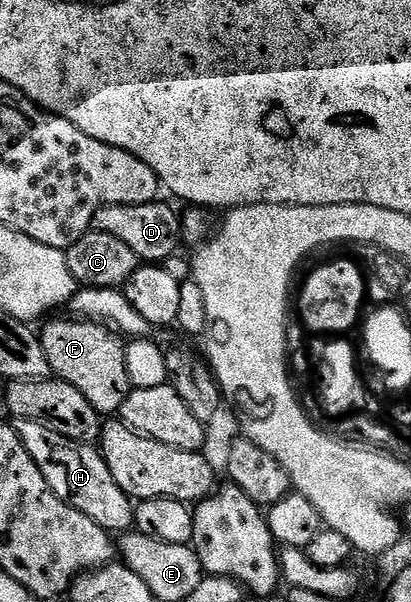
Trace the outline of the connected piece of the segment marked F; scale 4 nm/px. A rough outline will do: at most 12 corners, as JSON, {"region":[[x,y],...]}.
{"region":[[52,318],[38,332],[49,369],[114,416],[133,390],[125,339]]}

